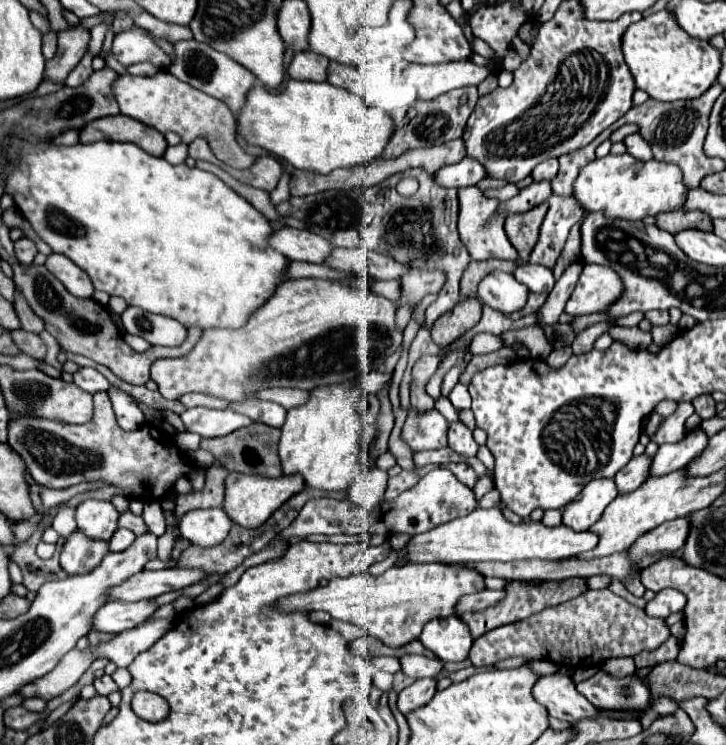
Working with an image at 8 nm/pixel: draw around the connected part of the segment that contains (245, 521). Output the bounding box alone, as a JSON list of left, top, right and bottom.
[224,473,306,529]

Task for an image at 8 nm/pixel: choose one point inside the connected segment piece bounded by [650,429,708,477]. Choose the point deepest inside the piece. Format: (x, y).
(673, 456)

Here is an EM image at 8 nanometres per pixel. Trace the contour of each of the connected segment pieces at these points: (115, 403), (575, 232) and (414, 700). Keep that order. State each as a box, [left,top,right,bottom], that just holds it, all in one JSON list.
[[108,385,144,431],[552,223,582,279],[396,677,438,715]]

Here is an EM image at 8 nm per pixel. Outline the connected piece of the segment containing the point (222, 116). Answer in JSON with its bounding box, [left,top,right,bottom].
[114,71,254,169]

